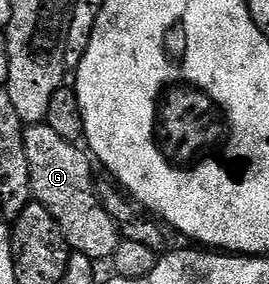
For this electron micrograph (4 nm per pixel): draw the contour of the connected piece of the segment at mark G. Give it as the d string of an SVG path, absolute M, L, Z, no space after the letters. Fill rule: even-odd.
M45 124L28 125L22 139L34 201L41 203L53 220L57 220L68 247L74 253L96 260L110 259L121 239L109 212L105 212L99 202L97 182L91 179L92 159L82 149L79 151L76 143L57 136L57 132Z

